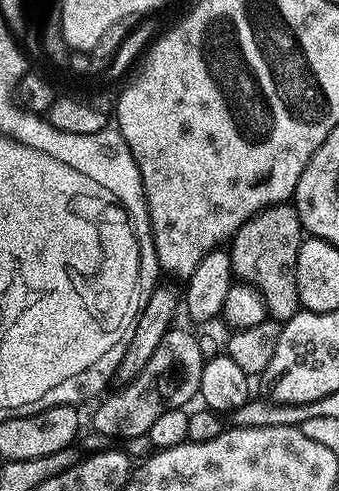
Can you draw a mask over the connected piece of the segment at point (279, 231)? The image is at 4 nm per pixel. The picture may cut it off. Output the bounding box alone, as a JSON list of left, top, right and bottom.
[229,202,304,321]

